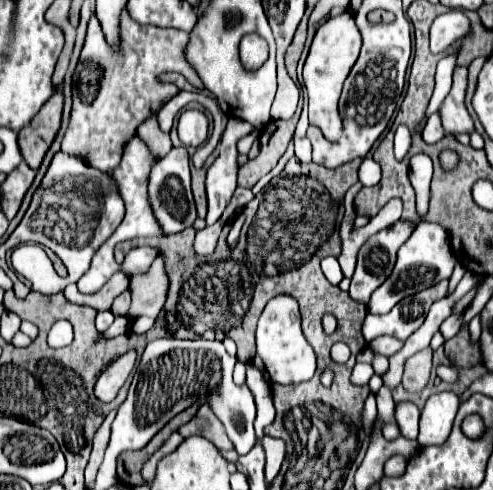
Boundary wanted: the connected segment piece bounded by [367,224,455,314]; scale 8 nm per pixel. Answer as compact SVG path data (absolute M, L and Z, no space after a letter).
M417 224L411 238L399 248L397 264L395 264L391 276L371 294L371 298L367 302L367 310L371 314L389 312L405 296L411 296L415 292L421 292L423 288L429 288L441 280L447 280L453 272L453 266L455 266L455 256L453 256L447 232L435 224Z

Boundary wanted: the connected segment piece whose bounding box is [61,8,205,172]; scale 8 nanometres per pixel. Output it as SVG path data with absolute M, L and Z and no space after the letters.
M123 8L119 46L111 46L103 36L101 22L91 14L85 44L73 72L73 108L61 150L87 156L95 168L103 168L105 172L113 170L121 162L125 144L135 136L143 120L157 114L175 94L181 92L173 84L161 84L157 80L161 72L177 72L197 90L205 88L199 76L195 76L195 70L183 60L183 44L187 44L187 32L139 24L129 16L127 8Z

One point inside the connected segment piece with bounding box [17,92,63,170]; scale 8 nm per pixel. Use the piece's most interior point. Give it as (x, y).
(34, 140)

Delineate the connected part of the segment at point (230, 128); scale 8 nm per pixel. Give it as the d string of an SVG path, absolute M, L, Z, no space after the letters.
M229 118L219 142L219 156L207 170L207 226L215 224L237 188L237 140L253 130L239 118Z

